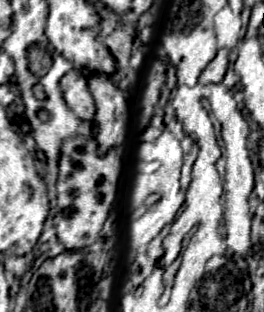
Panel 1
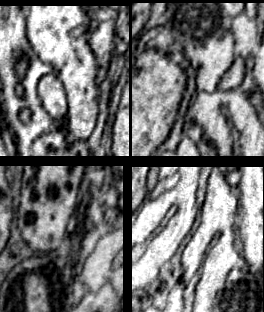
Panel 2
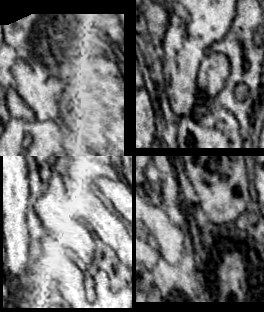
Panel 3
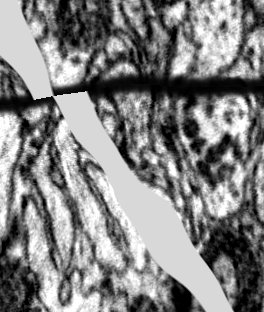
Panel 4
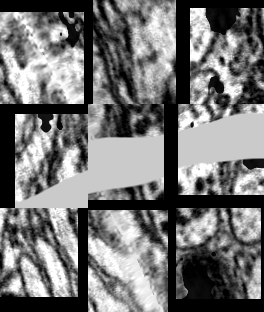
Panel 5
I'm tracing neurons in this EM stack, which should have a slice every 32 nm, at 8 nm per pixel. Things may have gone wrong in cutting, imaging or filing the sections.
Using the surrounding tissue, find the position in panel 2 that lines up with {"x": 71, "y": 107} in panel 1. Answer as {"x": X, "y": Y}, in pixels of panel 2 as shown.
{"x": 48, "y": 109}

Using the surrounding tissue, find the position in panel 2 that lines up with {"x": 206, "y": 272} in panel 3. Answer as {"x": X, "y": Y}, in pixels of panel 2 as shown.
{"x": 63, "y": 297}

